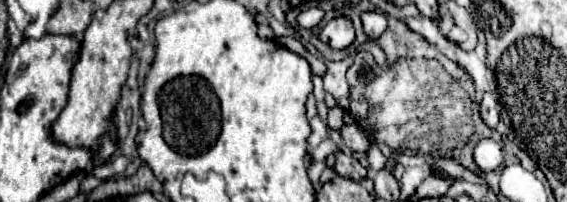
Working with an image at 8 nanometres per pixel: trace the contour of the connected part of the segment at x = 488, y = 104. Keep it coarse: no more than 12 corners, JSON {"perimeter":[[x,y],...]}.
{"perimeter":[[492,93],[480,99],[480,117],[490,129],[500,119],[500,103]]}

